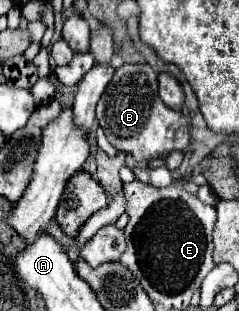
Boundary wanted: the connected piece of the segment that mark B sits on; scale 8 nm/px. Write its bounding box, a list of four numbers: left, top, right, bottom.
[97,64,189,164]

